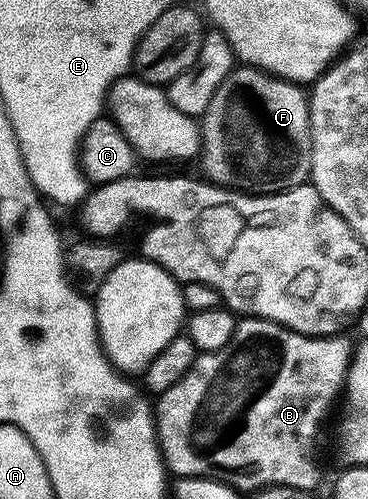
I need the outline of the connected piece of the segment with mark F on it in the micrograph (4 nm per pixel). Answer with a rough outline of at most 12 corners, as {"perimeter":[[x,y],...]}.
{"perimeter":[[236,68],[201,118],[202,176],[277,197],[311,181],[302,84]]}

